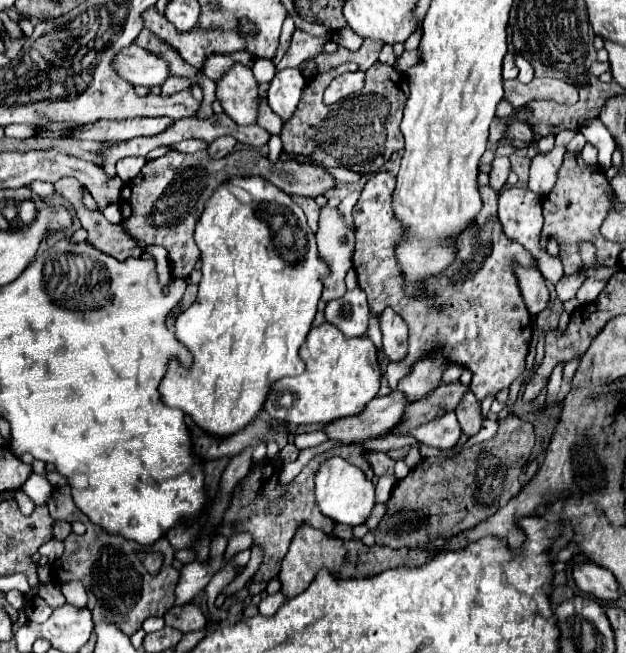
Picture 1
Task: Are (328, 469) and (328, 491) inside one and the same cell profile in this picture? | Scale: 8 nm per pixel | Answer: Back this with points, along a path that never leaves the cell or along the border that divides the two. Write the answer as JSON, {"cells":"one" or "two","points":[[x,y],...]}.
{"cells":"one","points":[[322,488]]}

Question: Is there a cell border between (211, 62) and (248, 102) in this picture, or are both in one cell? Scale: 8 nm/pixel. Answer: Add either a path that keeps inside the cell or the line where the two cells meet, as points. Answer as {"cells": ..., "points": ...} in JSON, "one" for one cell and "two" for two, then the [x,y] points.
{"cells":"two","points":[[217,82],[220,82],[222,80],[222,77],[235,64],[239,63]]}

